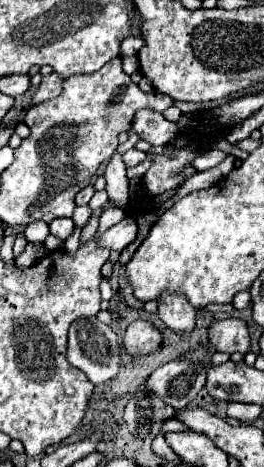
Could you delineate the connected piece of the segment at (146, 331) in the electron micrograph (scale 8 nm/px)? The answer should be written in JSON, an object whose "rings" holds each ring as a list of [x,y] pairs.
{"rings":[[[137,319],[127,327],[123,345],[131,357],[149,355],[161,347],[161,333],[149,321]]]}

